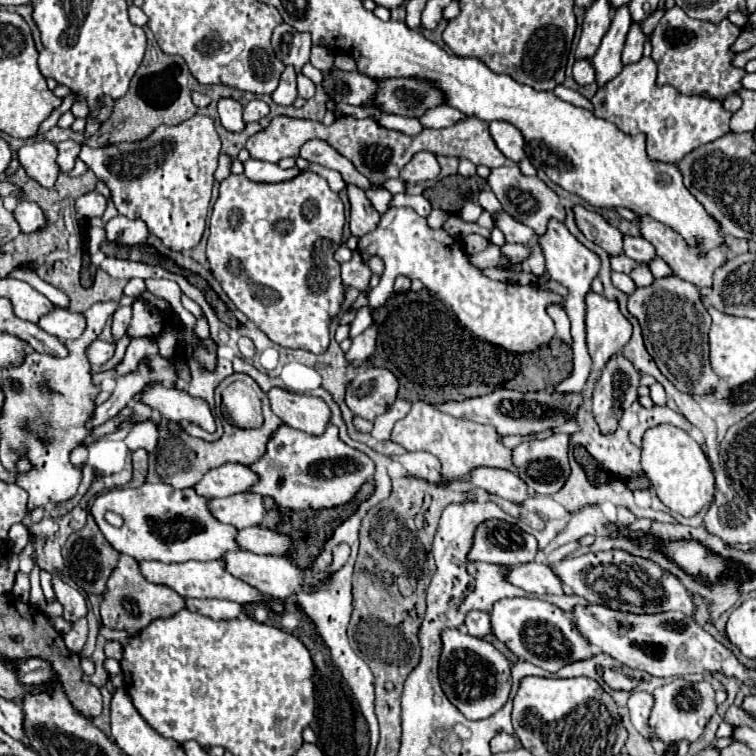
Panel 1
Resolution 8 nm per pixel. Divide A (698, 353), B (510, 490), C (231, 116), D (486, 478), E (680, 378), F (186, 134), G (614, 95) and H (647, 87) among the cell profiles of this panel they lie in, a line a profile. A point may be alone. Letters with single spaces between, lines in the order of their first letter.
A E
B D
C
F
G H

